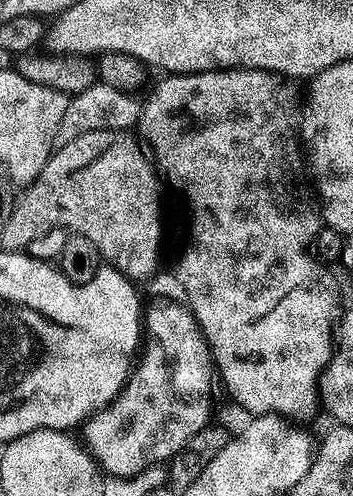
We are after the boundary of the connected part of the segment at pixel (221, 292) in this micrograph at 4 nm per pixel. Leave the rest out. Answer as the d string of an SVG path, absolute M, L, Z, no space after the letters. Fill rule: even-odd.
M239 67L213 69L207 73L168 75L163 79L165 81L157 87L156 94L148 102L143 102L138 133L146 142L147 148L152 148L151 156L156 161L160 160L158 165L167 184L170 183L174 188L181 189L185 199L188 200L188 209L192 212L192 234L188 237L188 246L185 247L180 262L174 266L174 272L184 288L186 304L195 315L200 330L204 333L204 338L208 340L208 348L212 350L212 353L224 353L224 357L228 357L228 349L224 349L224 337L236 337L236 333L240 333L240 317L262 317L264 309L272 309L272 305L268 305L268 289L272 289L272 265L276 265L276 261L304 261L304 265L312 265L316 259L314 256L308 261L312 255L310 252L312 238L317 235L319 229L322 229L322 213L311 186L308 187L301 176L300 165L304 163L300 140L300 123L303 117L302 93L301 90L300 93L296 90L295 80L266 69L241 69Z

